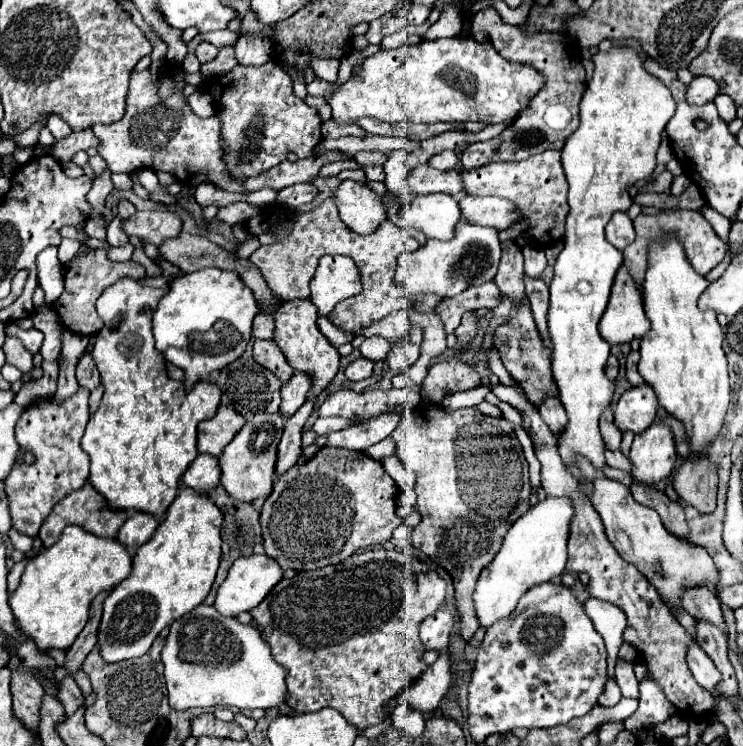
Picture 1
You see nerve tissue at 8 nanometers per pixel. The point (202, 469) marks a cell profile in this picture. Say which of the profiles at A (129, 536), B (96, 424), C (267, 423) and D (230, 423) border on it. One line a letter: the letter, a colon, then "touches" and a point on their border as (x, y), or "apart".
A: touches (194, 489)
B: touches (189, 466)
C: touches (220, 470)
D: touches (209, 453)

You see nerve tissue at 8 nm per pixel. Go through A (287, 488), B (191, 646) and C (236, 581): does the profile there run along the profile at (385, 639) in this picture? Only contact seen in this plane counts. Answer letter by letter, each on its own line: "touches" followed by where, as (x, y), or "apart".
A: touches (331, 564)
B: touches (273, 658)
C: touches (266, 595)

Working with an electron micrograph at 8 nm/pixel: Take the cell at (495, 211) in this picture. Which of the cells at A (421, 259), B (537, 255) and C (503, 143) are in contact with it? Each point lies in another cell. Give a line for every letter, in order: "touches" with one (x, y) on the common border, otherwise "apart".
A: touches (480, 223)
B: apart
C: apart

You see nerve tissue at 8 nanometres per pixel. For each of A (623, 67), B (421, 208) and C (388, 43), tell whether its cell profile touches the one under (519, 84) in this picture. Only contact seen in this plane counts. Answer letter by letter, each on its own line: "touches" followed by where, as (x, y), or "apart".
A: apart
B: apart
C: touches (401, 46)

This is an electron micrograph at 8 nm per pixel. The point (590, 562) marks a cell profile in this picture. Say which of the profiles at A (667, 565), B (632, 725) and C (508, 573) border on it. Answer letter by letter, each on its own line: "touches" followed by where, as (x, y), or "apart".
A: touches (628, 561)
B: touches (663, 690)
C: touches (568, 537)

